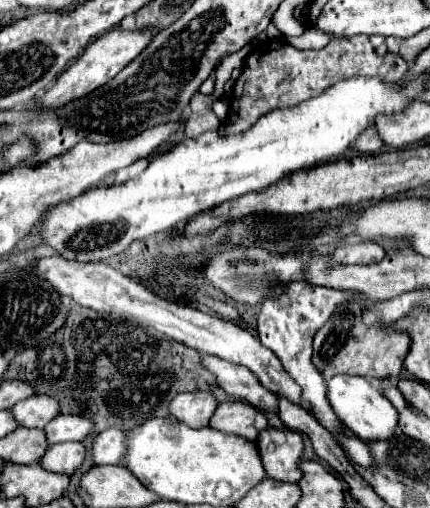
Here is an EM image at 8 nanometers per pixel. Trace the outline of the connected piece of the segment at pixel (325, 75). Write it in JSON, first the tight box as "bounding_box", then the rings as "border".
{"bounding_box":[219,35,408,135],"border":[[[366,35],[333,39],[327,47],[319,51],[299,51],[287,41],[267,39],[259,43],[245,59],[241,77],[233,85],[231,93],[231,113],[219,127],[221,135],[245,133],[253,123],[257,123],[265,113],[273,109],[287,109],[307,101],[309,97],[321,95],[329,85],[335,85],[341,79],[367,75],[379,75],[385,83],[400,81],[408,71],[407,62],[399,55],[388,52],[384,57],[375,53],[375,48]]]}

